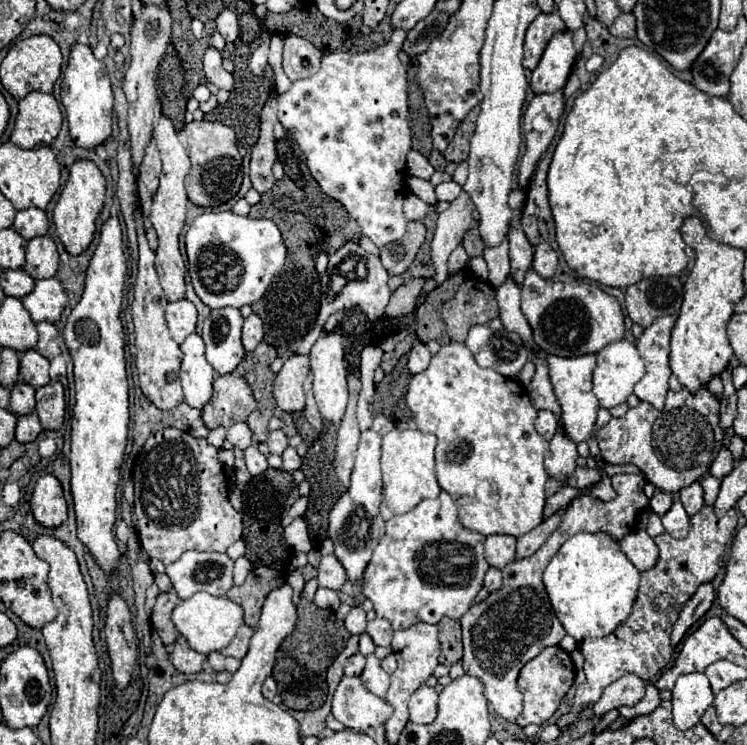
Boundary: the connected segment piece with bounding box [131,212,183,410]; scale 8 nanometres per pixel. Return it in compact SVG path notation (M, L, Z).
M137 212L137 236L139 236L139 274L135 282L135 298L133 298L133 324L135 324L135 348L137 348L137 372L139 386L147 400L151 400L159 410L173 410L183 402L183 390L179 382L181 368L181 350L179 344L171 338L165 324L165 306L167 298L163 296L163 288L159 284L155 272L155 252L149 248L143 230L143 216Z

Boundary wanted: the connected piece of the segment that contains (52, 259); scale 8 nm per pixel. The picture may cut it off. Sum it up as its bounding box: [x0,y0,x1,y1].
[23,236,59,280]

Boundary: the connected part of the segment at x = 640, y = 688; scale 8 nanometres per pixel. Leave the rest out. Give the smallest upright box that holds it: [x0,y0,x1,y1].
[593,674,645,718]

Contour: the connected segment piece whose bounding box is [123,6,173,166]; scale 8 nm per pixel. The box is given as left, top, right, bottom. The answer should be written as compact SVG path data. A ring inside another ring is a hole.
M143 6L141 8L141 18L133 22L131 26L131 64L129 70L125 72L123 78L123 92L129 102L129 132L131 132L131 154L133 154L133 164L139 166L143 158L143 150L151 140L151 130L153 130L153 118L155 110L159 108L157 100L157 88L155 88L155 76L157 76L157 66L165 56L165 50L169 46L171 38L173 20L169 16L167 6Z

